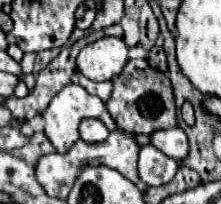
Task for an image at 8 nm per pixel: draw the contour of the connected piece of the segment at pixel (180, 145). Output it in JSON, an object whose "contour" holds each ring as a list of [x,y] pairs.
{"contour":[[[176,127],[172,131],[156,131],[156,135],[150,137],[152,145],[160,151],[164,151],[164,155],[174,157],[174,159],[186,159],[188,157],[188,135],[184,133],[184,129]]]}

